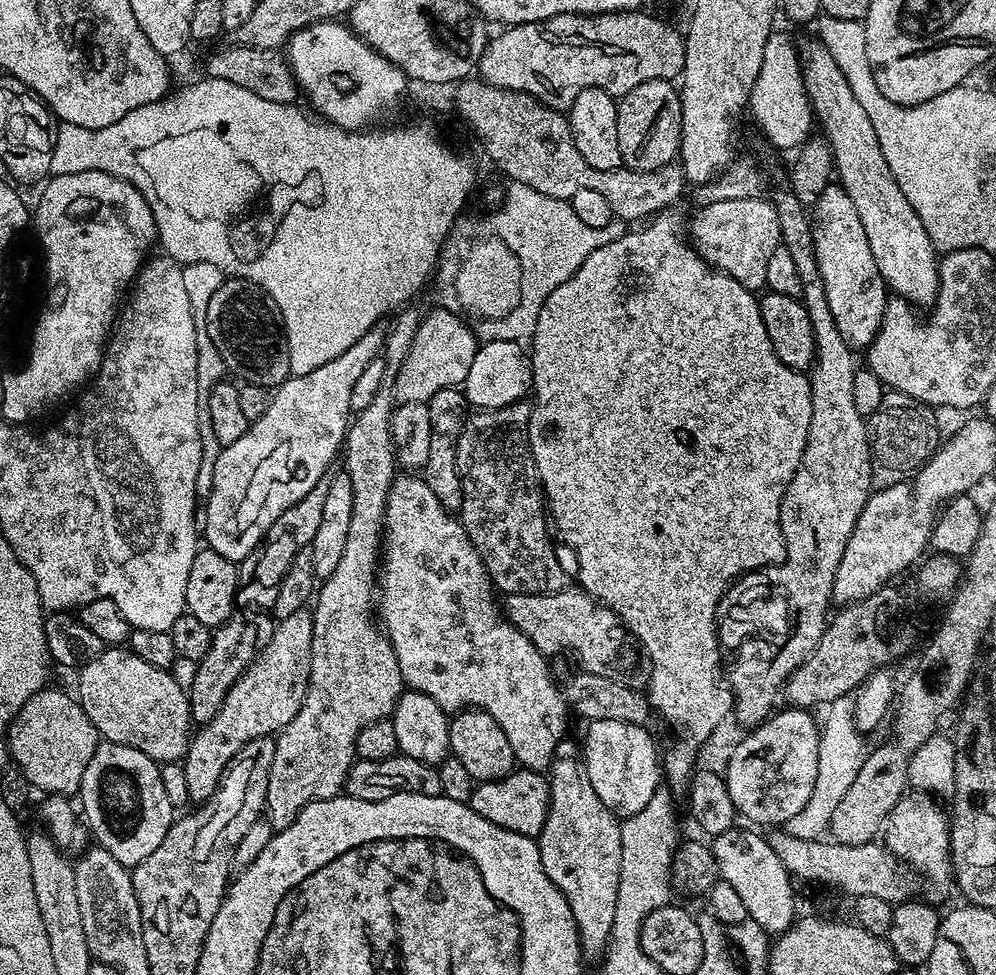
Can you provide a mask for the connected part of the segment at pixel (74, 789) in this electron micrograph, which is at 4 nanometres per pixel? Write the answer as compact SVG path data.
M45 686L24 703L8 726L11 763L26 774L29 785L43 794L72 798L80 791L82 774L94 758L98 743L96 727L86 718L79 699Z

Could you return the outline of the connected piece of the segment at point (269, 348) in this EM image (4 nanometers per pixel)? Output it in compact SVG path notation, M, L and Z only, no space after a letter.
M225 279L222 286L210 298L210 306L206 306L206 330L218 346L218 354L222 354L222 362L229 373L237 376L237 381L245 384L257 384L269 390L275 390L290 375L290 358L287 343L282 342L282 328L278 323L277 313L267 295L257 285L242 279Z

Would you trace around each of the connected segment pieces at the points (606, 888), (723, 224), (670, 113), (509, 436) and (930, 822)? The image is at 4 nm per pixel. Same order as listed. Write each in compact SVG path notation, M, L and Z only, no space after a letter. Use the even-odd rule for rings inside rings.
M561 742L550 769L552 798L548 817L538 843L542 866L566 898L580 931L580 949L585 957L603 957L608 935L614 926L614 902L618 902L618 882L622 862L621 821L605 804L601 789L592 781L593 773L578 755L578 748Z
M756 196L718 201L697 209L696 217L690 220L690 236L700 258L716 271L727 272L743 288L763 289L770 254L782 244L776 205L771 199Z
M667 80L642 82L627 94L619 97L616 105L618 114L618 147L622 149L623 167L636 172L653 172L673 163L680 151L680 127L682 106L675 83Z
M527 399L514 401L501 408L476 410L464 421L464 429L456 437L456 473L462 482L462 506L458 519L464 525L470 542L478 550L493 585L501 593L550 594L569 587L568 572L560 565L552 540L548 537L550 520L546 515L546 497L542 491L532 448L528 444L528 423L532 413Z
M919 790L900 797L882 829L882 844L897 859L903 861L936 888L953 883L949 817L936 805L937 797ZM884 836L884 839L883 839Z

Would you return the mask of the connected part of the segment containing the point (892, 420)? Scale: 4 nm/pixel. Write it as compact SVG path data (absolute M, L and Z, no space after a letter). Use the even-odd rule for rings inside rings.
M889 391L882 398L882 406L867 417L868 445L872 451L872 487L889 488L903 480L909 481L924 469L924 464L938 447L936 416L929 405L901 392Z

